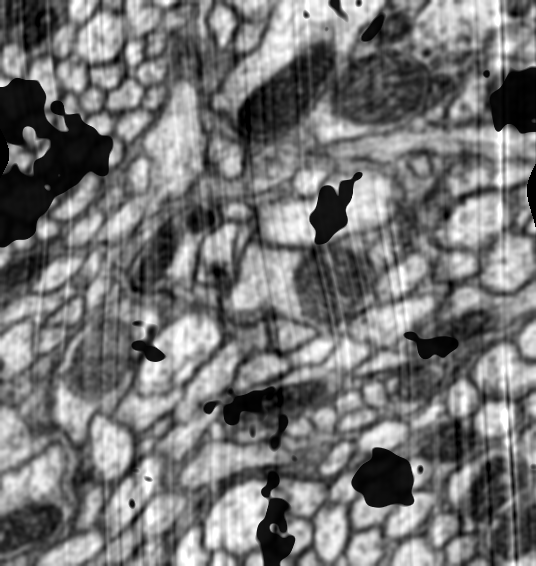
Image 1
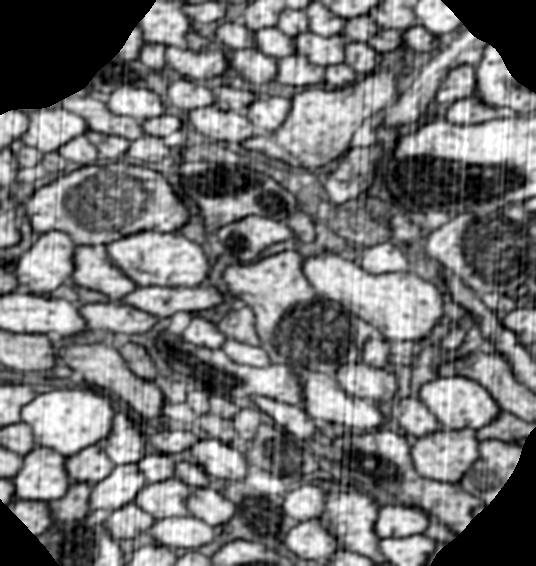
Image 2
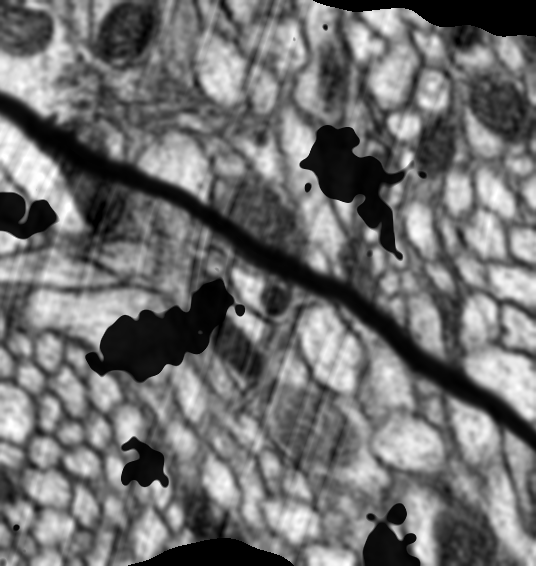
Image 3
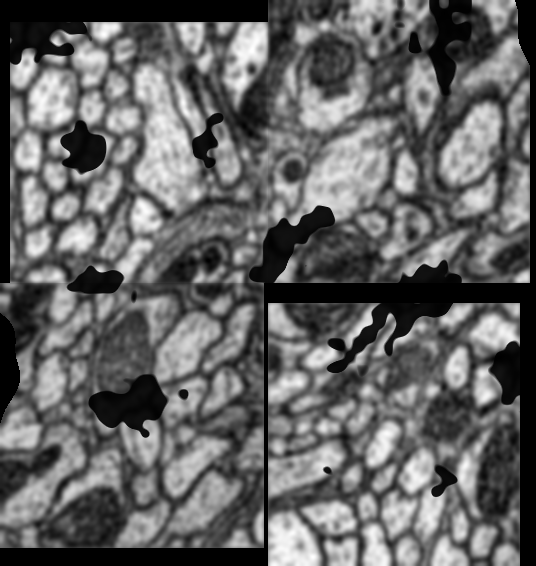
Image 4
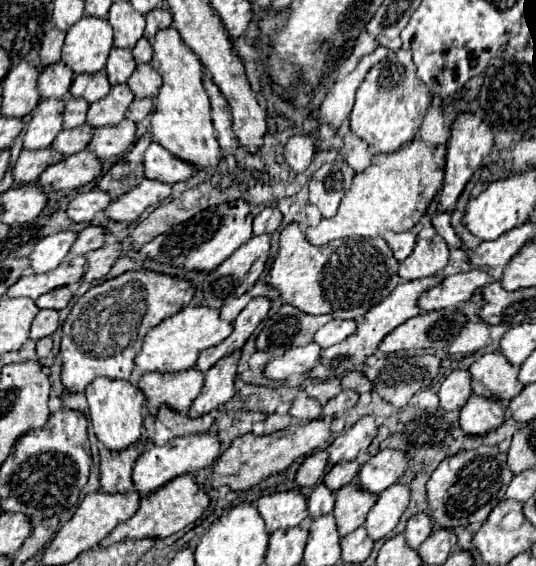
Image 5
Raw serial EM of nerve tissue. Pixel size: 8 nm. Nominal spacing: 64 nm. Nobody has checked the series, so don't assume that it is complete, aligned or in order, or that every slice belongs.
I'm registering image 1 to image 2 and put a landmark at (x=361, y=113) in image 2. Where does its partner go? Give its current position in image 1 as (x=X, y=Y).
(x=190, y=106)

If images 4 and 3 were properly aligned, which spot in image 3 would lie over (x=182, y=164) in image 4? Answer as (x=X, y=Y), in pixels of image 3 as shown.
(x=113, y=307)

